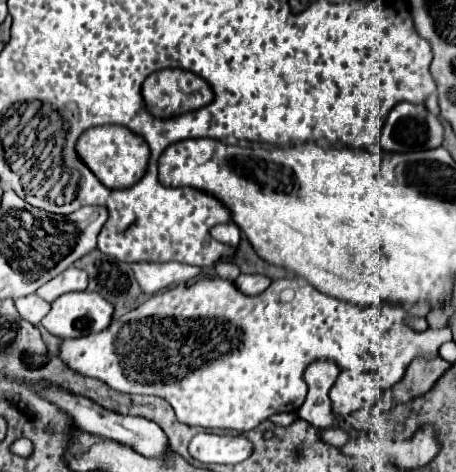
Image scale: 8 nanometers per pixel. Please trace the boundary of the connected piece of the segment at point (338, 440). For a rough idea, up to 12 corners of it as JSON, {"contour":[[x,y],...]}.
{"contour":[[330,428],[322,432],[326,442],[346,446],[352,440],[346,430]]}

